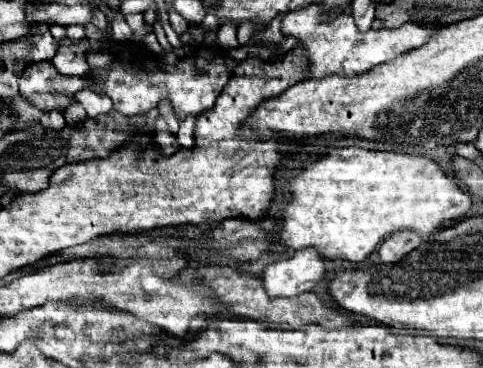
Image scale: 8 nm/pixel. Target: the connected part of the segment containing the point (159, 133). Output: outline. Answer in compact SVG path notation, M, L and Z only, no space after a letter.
M162 115L156 119L154 141L156 141L156 145L160 147L160 151L164 155L172 155L172 153L176 153L180 149L180 143L176 141L176 135L170 133L170 129L168 129L168 125L166 125L166 121L164 121Z

